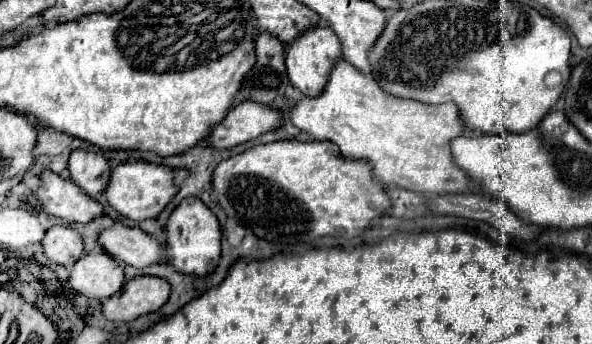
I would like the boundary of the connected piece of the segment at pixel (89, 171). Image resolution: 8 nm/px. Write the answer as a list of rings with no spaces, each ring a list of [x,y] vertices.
[[[73,150],[67,164],[69,180],[73,180],[87,196],[97,198],[107,186],[105,172],[111,172],[109,160],[91,150]]]

